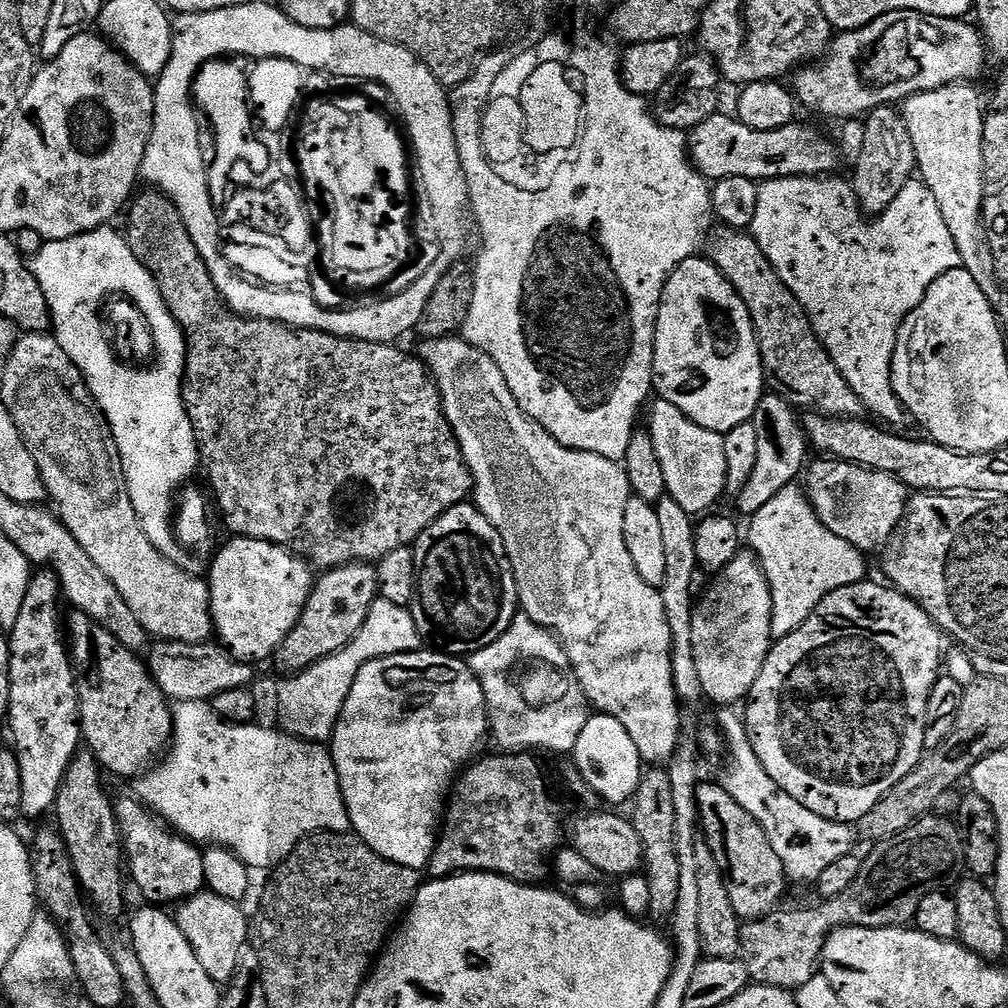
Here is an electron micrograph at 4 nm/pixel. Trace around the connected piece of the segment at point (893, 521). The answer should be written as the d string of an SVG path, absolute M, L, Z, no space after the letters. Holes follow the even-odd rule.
M813 459L806 468L806 495L826 530L838 534L838 538L849 540L865 554L871 554L875 548L887 549L906 519L910 489L885 472L862 468L847 460L816 459L820 460ZM836 496L848 496L848 500L836 500Z

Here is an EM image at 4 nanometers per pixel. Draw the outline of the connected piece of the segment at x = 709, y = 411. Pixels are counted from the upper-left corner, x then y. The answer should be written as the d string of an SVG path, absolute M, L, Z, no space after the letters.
M697 254L682 262L674 274L670 274L660 299L652 367L655 395L678 406L678 410L682 410L682 414L686 414L698 426L723 434L734 430L734 426L751 421L760 397L765 395L764 384L764 363L760 357L756 331L746 310L746 302L742 302L738 290L734 290L727 278L712 265L712 261L703 255Z

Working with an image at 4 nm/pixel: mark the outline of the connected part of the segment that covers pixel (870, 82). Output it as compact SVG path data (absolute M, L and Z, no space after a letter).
M921 12L882 14L882 18L855 28L853 32L839 33L823 59L811 66L801 67L791 77L791 91L795 99L796 96L800 99L801 106L812 112L821 112L824 116L860 118L875 108L899 105L919 92L938 90L961 82L979 81L979 76L984 72L984 63L989 63L990 53L979 27L975 23L967 24L968 22L964 18L938 18Z

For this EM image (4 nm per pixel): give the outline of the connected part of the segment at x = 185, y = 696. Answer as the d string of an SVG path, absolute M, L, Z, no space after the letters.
M166 640L155 646L157 648L153 647L146 656L148 671L152 673L156 685L172 702L182 700L186 702L194 702L195 700L211 702L213 698L218 694L225 693L226 690L249 687L253 683L251 680L256 676L257 669L253 665L243 664L241 660L234 658L216 642L191 644L190 642Z

